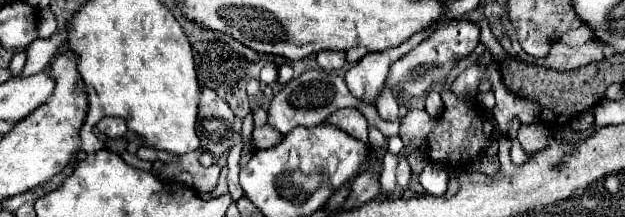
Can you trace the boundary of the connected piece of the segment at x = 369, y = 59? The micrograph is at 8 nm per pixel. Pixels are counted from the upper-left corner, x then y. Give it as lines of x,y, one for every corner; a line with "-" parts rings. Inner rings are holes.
428,29
428,31
422,31
422,33
416,33
414,37
410,37
406,43
402,43
400,47
396,49
388,49
388,51
382,51
382,53
366,53
356,65
352,65
348,71
346,71
346,85
350,89
350,93
362,101
368,101
368,99
374,99
382,85
384,85
384,79
386,79
386,73
388,73
388,67
402,55
406,55
412,47
416,47
420,41
424,41
430,33
434,31

